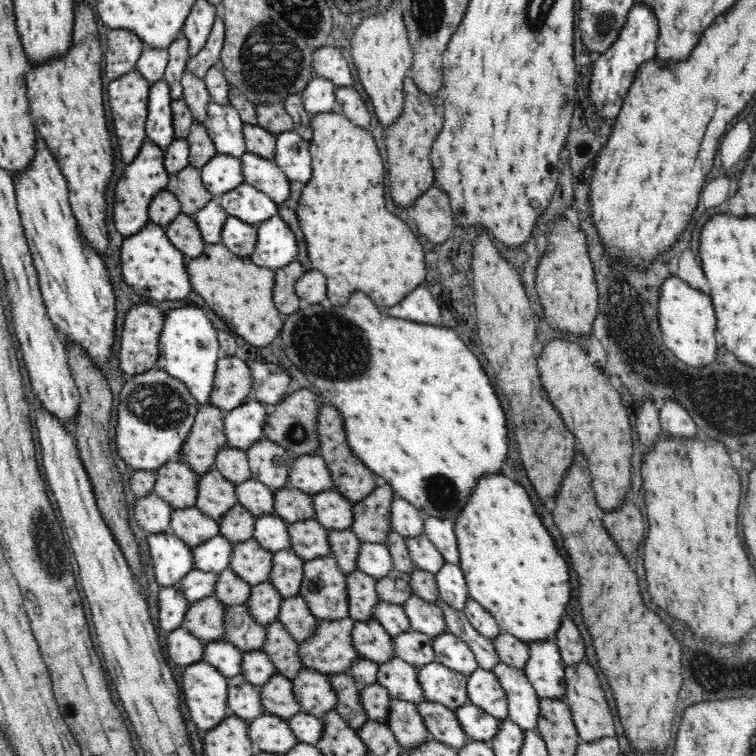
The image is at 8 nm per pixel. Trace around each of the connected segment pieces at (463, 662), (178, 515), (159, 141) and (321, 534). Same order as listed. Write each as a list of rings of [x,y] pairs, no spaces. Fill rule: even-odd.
[[[446,631],[434,636],[432,646],[435,652],[435,661],[453,671],[468,677],[479,667],[475,654],[471,651],[468,643],[451,632]]]
[[[198,507],[173,508],[170,528],[170,532],[174,532],[191,549],[220,535],[217,520],[206,516]]]
[[[164,79],[150,86],[145,133],[149,142],[164,150],[175,139],[172,101],[170,87]]]
[[[315,518],[288,523],[290,548],[305,561],[331,556],[332,549],[328,543],[327,528]]]

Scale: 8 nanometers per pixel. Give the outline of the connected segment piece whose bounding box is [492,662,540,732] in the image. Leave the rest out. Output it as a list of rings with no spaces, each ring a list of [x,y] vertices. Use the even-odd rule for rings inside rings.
[[[503,662],[496,664],[492,672],[506,691],[508,700],[507,720],[518,724],[523,732],[538,732],[540,699],[525,672]]]

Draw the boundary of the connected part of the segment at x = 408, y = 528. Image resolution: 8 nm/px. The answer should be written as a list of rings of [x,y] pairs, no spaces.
[[[397,495],[392,496],[390,526],[405,538],[416,538],[424,535],[423,513],[418,511],[407,500]]]

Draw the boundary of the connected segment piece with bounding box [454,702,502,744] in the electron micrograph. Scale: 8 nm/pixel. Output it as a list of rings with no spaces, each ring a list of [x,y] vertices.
[[[468,702],[454,712],[469,740],[490,744],[497,736],[502,720],[488,715],[473,703]]]

